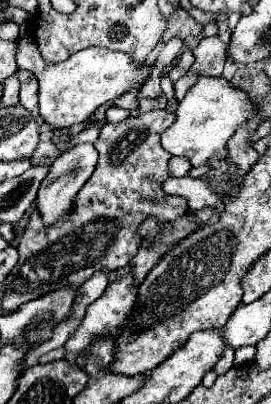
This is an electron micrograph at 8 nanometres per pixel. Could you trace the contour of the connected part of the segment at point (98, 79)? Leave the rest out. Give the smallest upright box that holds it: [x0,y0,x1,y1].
[17,39,151,129]

